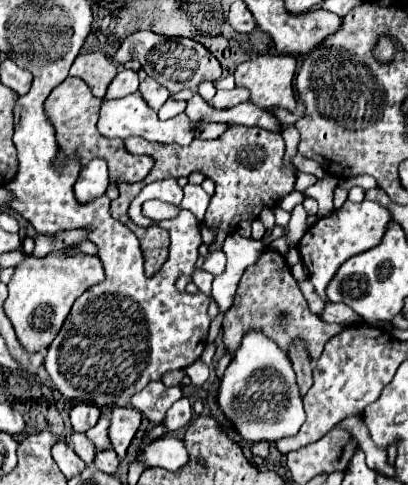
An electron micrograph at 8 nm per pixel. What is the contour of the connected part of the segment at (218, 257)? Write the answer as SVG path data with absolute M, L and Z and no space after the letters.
M215 251L215 253L209 253L209 257L203 263L203 269L213 273L213 275L221 275L225 271L225 263L227 263L225 253L223 251Z

